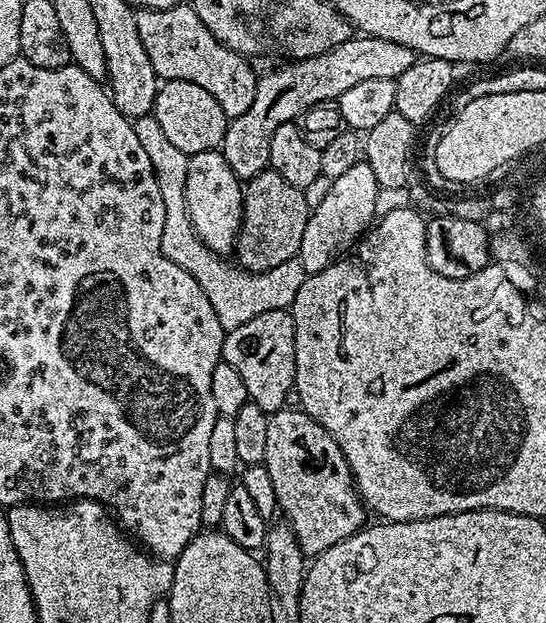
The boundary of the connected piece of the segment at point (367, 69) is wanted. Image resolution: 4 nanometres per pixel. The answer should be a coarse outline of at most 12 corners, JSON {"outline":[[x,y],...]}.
{"outline":[[353,35],[322,55],[261,72],[222,152],[247,183],[270,138],[365,79],[395,81],[402,43]]}

